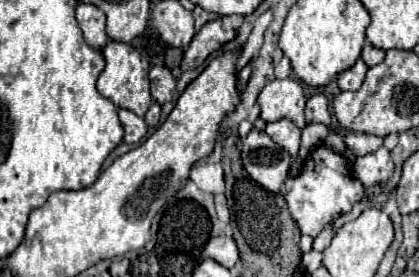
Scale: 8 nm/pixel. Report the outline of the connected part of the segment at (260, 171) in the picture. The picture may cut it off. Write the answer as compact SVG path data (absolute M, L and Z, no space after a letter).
M252 128L242 140L242 164L252 180L270 192L282 192L290 172L292 156L266 132Z

